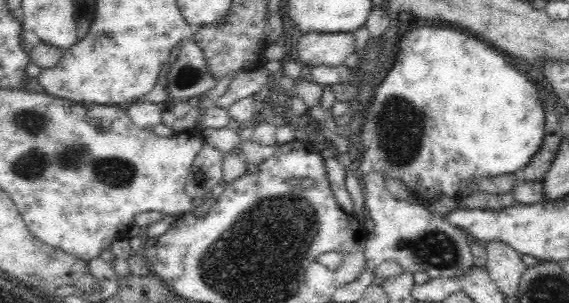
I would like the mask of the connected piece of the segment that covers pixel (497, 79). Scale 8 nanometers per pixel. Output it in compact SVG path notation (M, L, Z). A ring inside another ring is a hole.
M418 26L414 30L408 30L398 40L396 58L386 72L384 80L378 84L375 91L370 92L368 96L370 101L362 112L362 122L360 122L360 128L358 128L358 144L361 147L355 152L358 170L363 176L375 172L381 174L384 178L399 180L404 183L411 197L415 197L419 202L429 204L441 197L458 200L465 195L469 195L471 183L475 181L500 176L500 174L519 174L520 169L540 148L544 138L544 124L546 122L544 106L536 85L530 82L530 78L526 74L522 74L518 68L513 66L510 57L472 34L462 34L462 32L456 32L456 30L450 30L450 28L434 28L434 26Z

